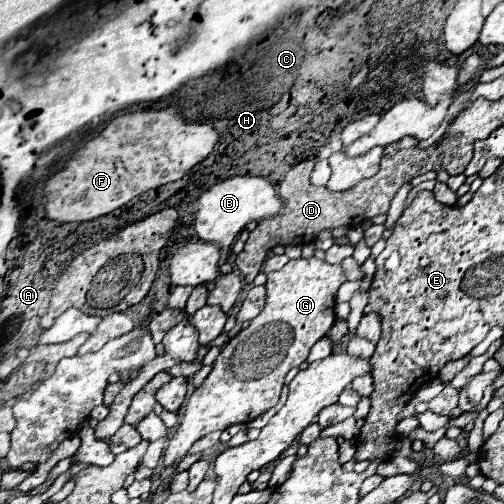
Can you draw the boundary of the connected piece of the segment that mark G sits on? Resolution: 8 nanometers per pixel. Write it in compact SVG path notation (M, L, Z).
M301 257L301 259L289 261L283 269L267 275L267 299L265 299L263 311L249 323L247 329L237 333L223 347L223 351L219 353L219 357L213 363L209 377L189 397L183 421L181 421L179 429L173 433L169 447L165 449L165 455L163 455L165 465L171 465L177 459L181 459L199 437L203 437L211 431L217 431L217 429L227 429L229 425L235 425L235 423L247 423L247 421L259 417L263 411L277 405L287 371L301 365L307 359L311 347L321 337L325 337L329 333L329 329L333 327L333 323L335 323L335 291L339 289L339 285L343 281L345 279L343 279L343 271L339 265L331 265L331 263L319 261L315 257L311 257L311 259Z

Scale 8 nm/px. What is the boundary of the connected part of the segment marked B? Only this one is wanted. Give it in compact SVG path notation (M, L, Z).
M231 177L223 183L217 183L215 187L207 189L199 197L199 211L195 217L195 231L203 241L215 241L221 245L221 249L229 251L235 237L245 229L247 223L259 221L263 217L277 215L281 211L281 199L275 191L275 187L263 179L263 177Z

